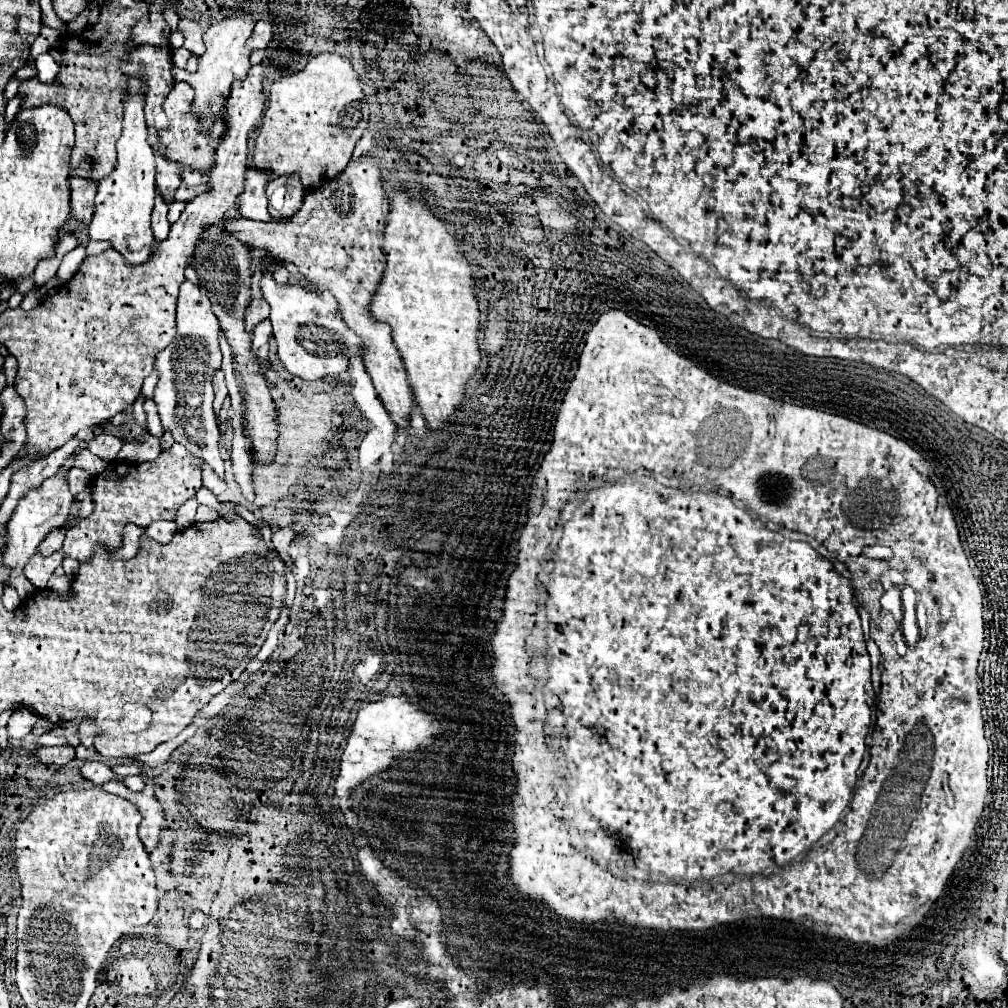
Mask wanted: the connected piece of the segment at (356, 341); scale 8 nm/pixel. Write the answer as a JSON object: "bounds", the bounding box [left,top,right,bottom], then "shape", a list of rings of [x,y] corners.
{"bounds":[262,272,360,380],"shape":[[[270,272],[262,276],[262,292],[272,308],[270,322],[278,344],[278,358],[290,374],[302,380],[338,376],[346,370],[348,356],[360,354],[360,338],[340,320],[336,300],[328,292],[306,292],[302,286],[290,282],[278,284]]]}

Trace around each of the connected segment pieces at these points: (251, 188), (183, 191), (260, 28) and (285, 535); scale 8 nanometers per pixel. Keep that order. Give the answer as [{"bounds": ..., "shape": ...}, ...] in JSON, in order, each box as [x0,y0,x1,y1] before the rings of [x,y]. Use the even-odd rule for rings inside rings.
[{"bounds":[238,164,272,222],"shape":[[[250,164],[244,192],[238,196],[238,212],[242,218],[252,218],[260,222],[272,220],[272,216],[268,214],[268,200],[264,194],[266,182],[268,182],[268,176],[256,174],[254,166]]]},{"bounds":[176,184,209,202],"shape":[[[182,184],[182,186],[178,188],[178,194],[176,194],[176,200],[182,200],[182,202],[188,202],[188,200],[192,200],[194,196],[198,196],[208,190],[209,190],[208,185],[186,186],[186,184]]]},{"bounds":[248,22,272,50],"shape":[[[256,22],[256,28],[252,36],[248,38],[248,50],[260,50],[266,48],[268,42],[272,40],[272,24],[270,22]]]},{"bounds":[273,524,295,554],"shape":[[[291,524],[273,532],[273,546],[275,547],[275,550],[278,552],[278,554],[282,554],[282,550],[290,550],[290,544],[295,534],[295,524]]]}]

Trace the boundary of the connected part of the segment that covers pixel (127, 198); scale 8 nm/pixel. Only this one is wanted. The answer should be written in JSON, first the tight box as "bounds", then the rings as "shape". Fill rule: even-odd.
{"bounds":[90,78,156,266],"shape":[[[132,78],[130,80],[130,96],[124,104],[124,126],[122,126],[122,136],[116,142],[118,150],[118,162],[116,170],[108,176],[102,178],[98,184],[96,192],[96,212],[90,222],[90,240],[104,240],[110,242],[114,250],[118,250],[132,266],[148,262],[152,258],[152,244],[154,244],[154,234],[152,234],[152,208],[154,208],[154,198],[156,198],[156,184],[154,184],[154,174],[156,174],[156,164],[154,164],[154,154],[146,138],[146,122],[144,122],[144,94],[146,86],[142,80]]]}

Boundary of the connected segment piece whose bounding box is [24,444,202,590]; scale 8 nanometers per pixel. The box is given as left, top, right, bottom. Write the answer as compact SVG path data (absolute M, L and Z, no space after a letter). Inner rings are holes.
M172 444L170 450L162 450L154 462L110 462L108 468L98 476L98 480L102 482L92 484L94 512L86 518L80 518L74 526L60 526L58 530L64 530L62 548L50 556L42 556L40 550L36 550L36 554L24 566L26 578L38 590L46 588L48 578L52 576L54 568L62 566L64 558L86 562L94 556L96 548L118 548L122 544L122 528L126 524L132 522L136 526L148 526L158 520L175 520L178 506L192 498L202 486L200 468L192 462L190 452L182 444Z

